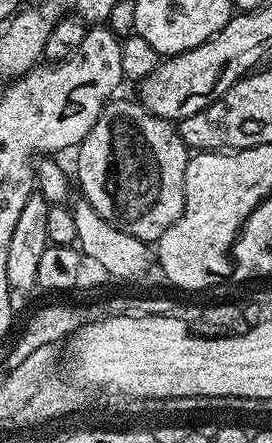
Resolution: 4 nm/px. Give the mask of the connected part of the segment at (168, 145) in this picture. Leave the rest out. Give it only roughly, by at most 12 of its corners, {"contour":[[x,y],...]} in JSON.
{"contour":[[111,99],[78,183],[116,230],[156,241],[184,209],[171,120]]}

